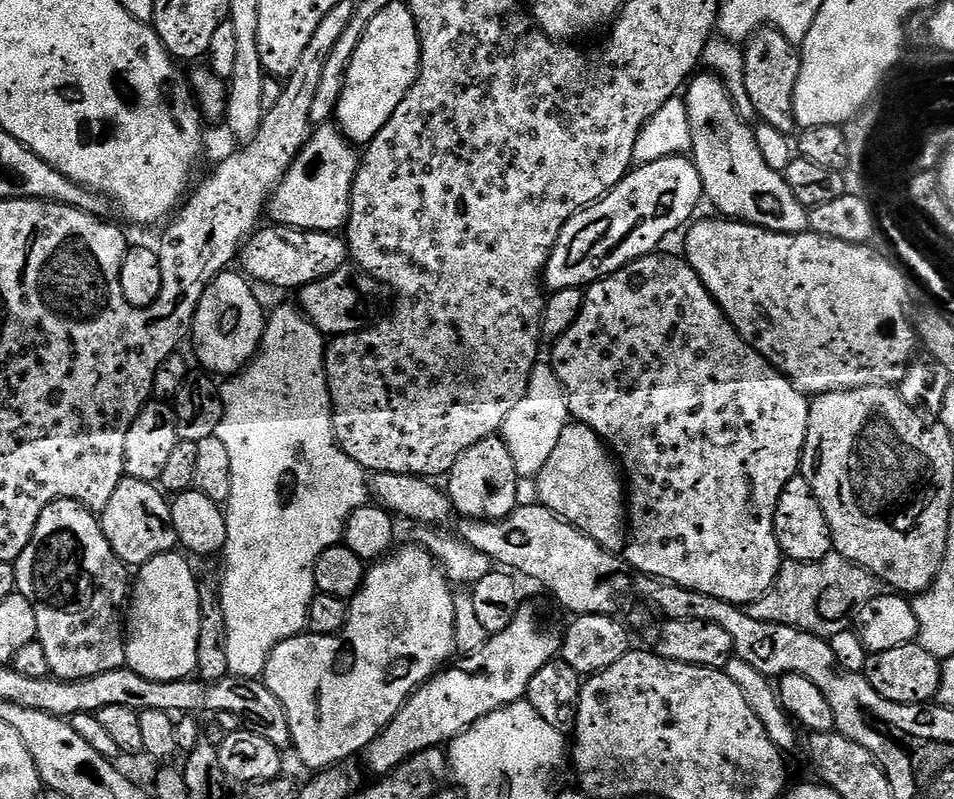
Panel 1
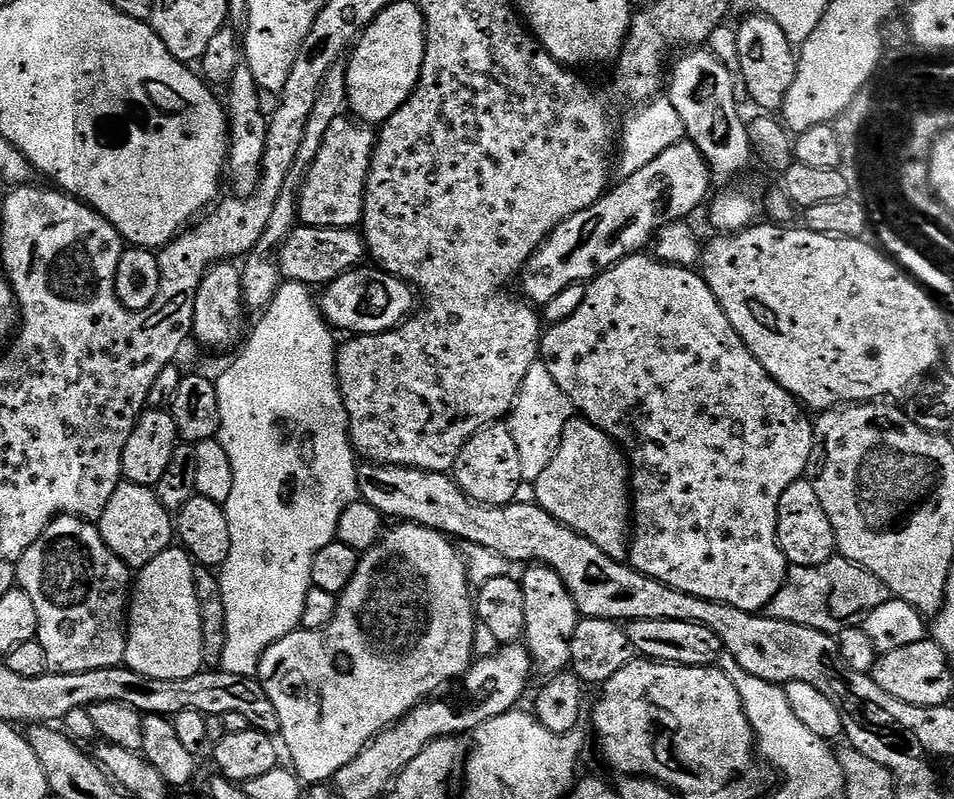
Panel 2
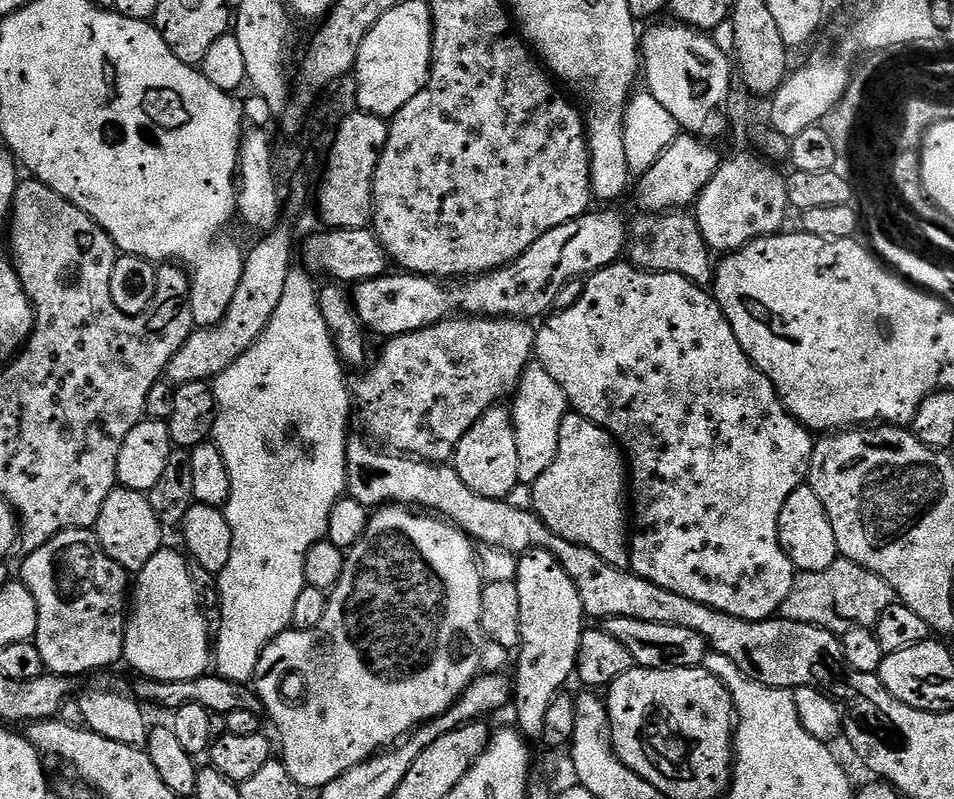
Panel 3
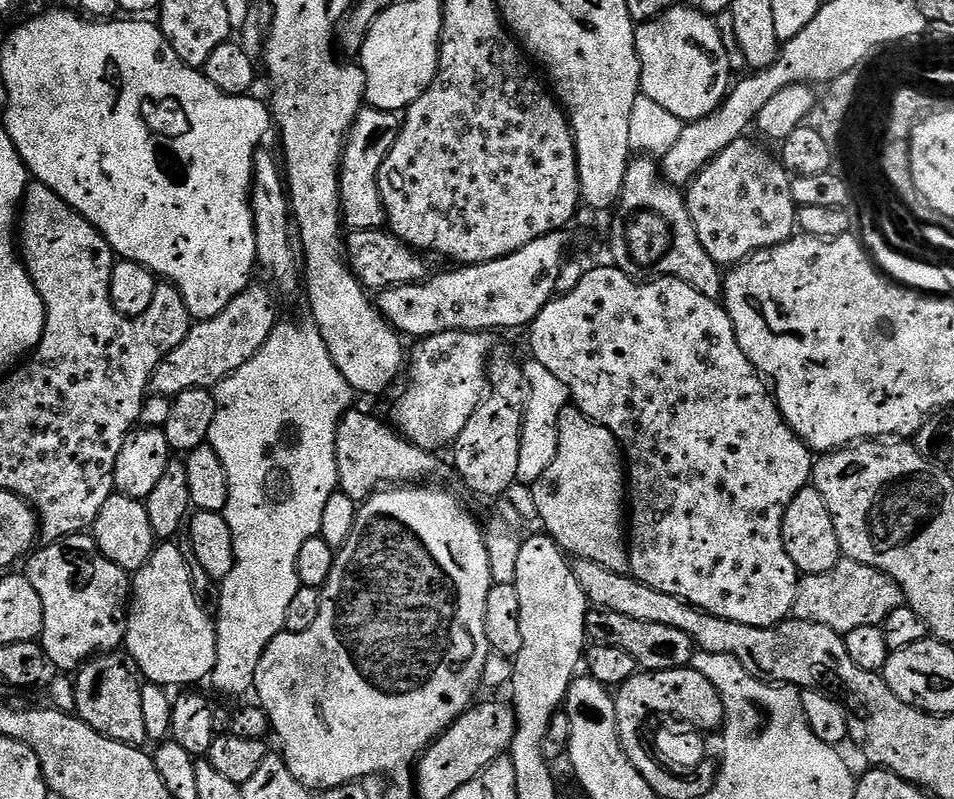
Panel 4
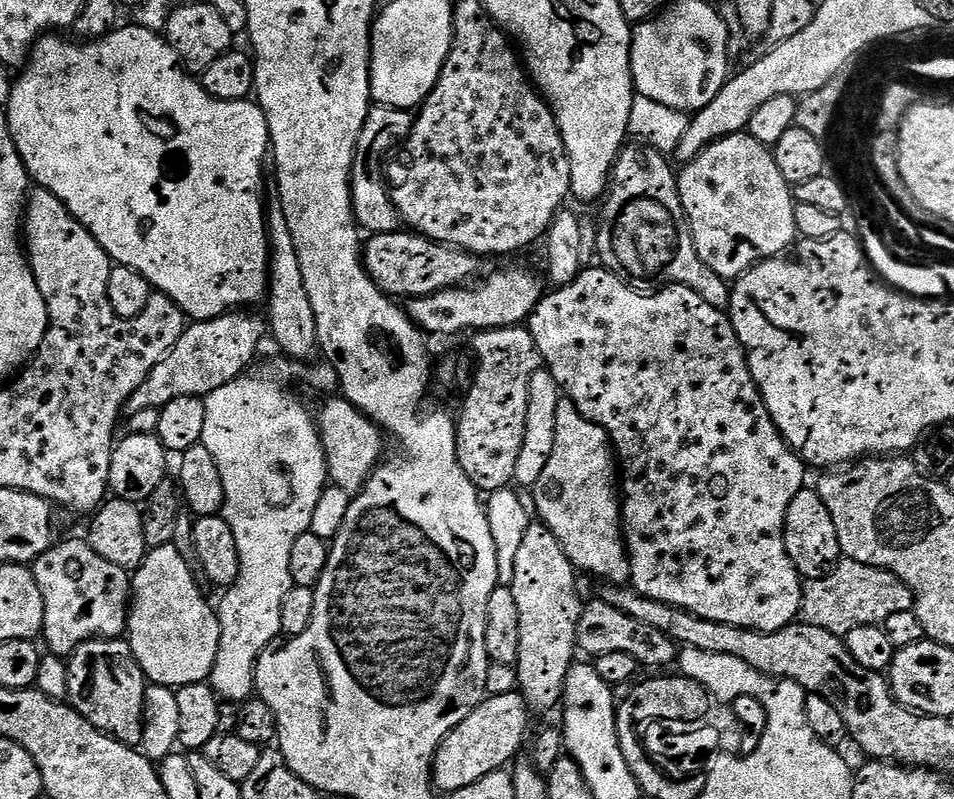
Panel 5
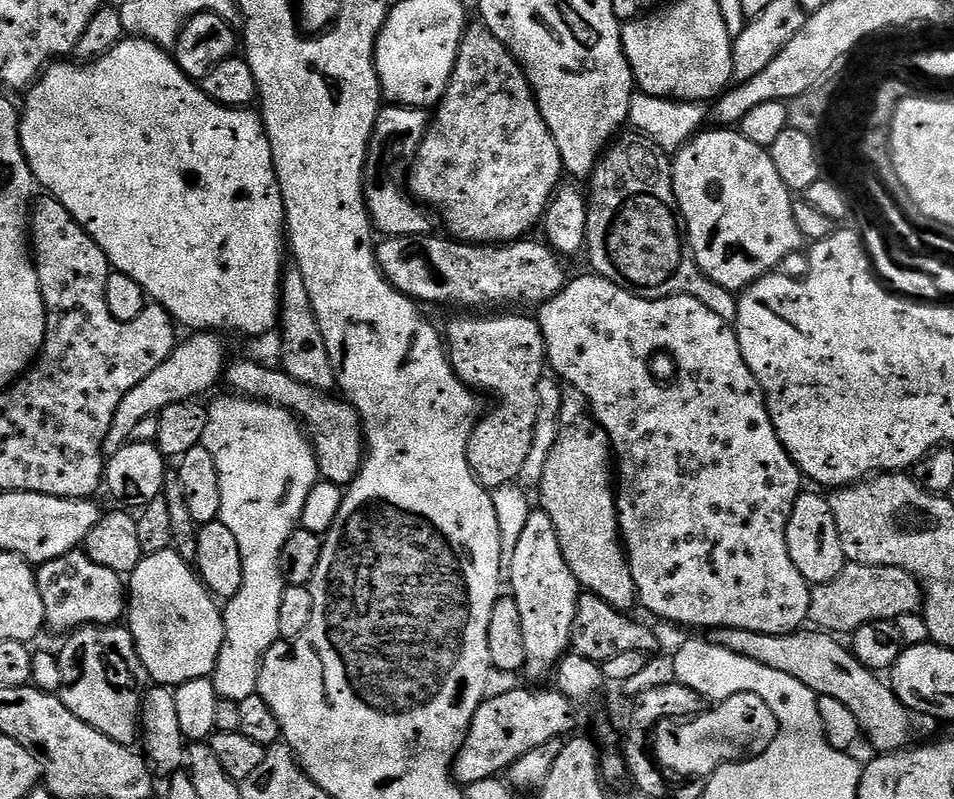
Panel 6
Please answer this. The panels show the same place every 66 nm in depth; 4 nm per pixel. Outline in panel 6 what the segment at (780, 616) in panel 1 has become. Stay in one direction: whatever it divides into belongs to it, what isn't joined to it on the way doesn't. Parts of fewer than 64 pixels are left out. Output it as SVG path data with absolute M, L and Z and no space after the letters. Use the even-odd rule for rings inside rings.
M845 563L844 568L834 578L825 584L818 584L812 588L810 598L810 610L808 620L811 621L819 631L829 634L851 634L867 624L878 624L881 622L895 622L902 618L902 614L914 614L920 612L924 607L924 590L920 587L920 581L915 580L906 570L898 566L870 566L869 564Z

